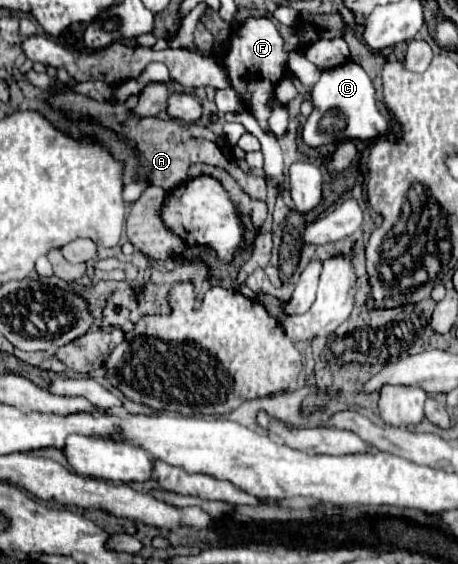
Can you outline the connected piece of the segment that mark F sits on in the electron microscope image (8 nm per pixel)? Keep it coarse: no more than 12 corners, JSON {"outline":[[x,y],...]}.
{"outline":[[270,18],[235,29],[231,87],[263,129],[287,51]]}

